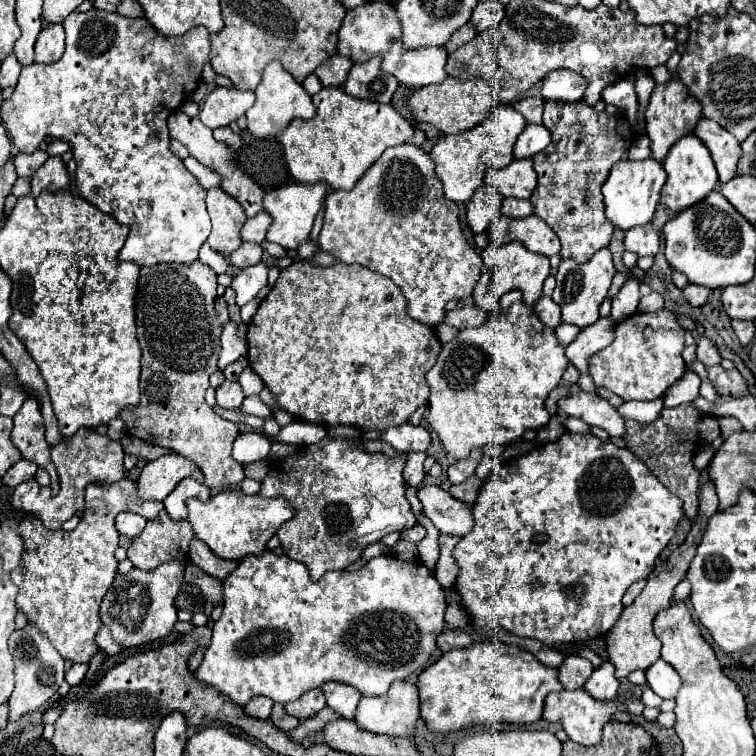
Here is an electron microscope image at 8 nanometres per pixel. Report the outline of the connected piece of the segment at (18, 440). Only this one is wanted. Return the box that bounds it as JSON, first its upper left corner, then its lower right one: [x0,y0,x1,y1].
[12,397,58,493]

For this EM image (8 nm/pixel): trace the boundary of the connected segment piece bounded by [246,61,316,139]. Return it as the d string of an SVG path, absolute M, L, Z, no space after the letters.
M272 61L264 69L264 79L256 87L254 93L256 93L256 103L246 111L248 131L254 137L260 137L260 139L276 137L288 127L290 121L294 121L294 119L312 119L316 115L316 109L312 105L310 95L304 91L304 87L300 83L294 81L294 77L278 61Z

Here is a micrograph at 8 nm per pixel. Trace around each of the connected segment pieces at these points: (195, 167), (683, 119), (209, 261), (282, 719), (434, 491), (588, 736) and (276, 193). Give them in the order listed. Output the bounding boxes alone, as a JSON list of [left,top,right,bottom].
[[184,157,218,189],[644,79,702,161],[198,243,228,275],[272,703,300,731],[418,485,474,537],[544,689,620,745],[264,183,328,251]]

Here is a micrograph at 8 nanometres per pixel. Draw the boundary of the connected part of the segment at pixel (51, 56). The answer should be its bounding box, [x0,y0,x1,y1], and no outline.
[34,23,64,65]

